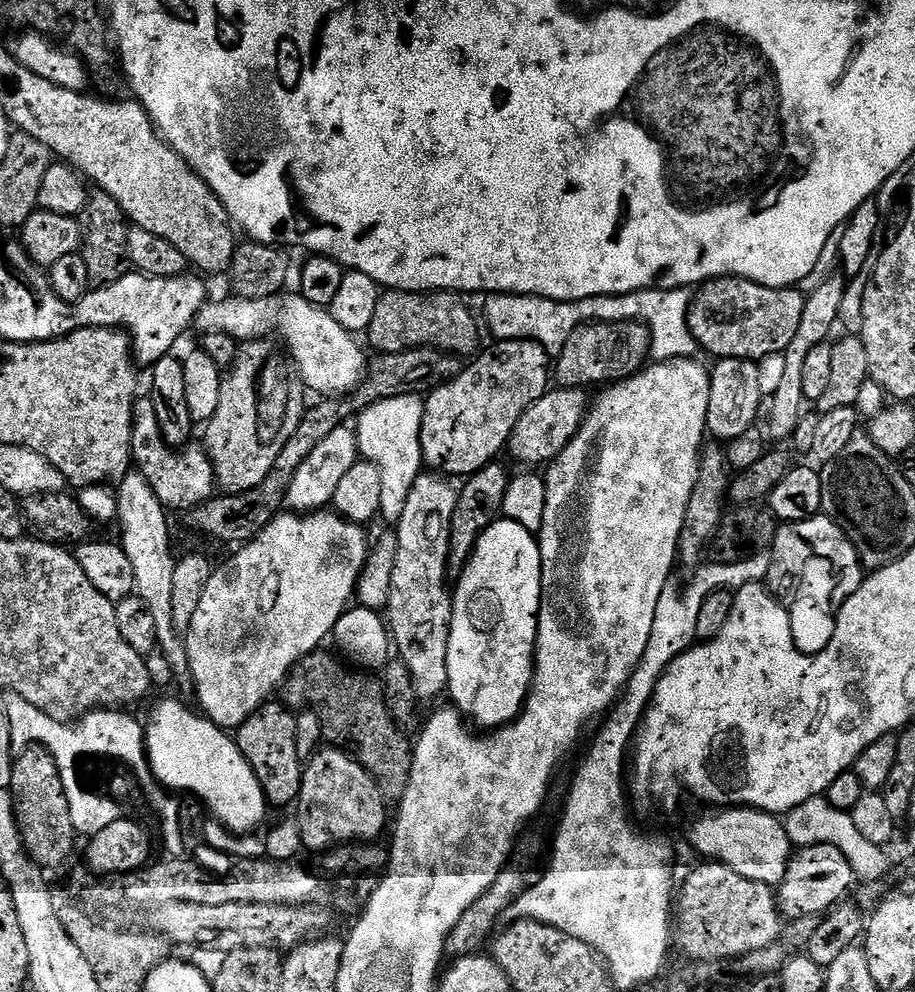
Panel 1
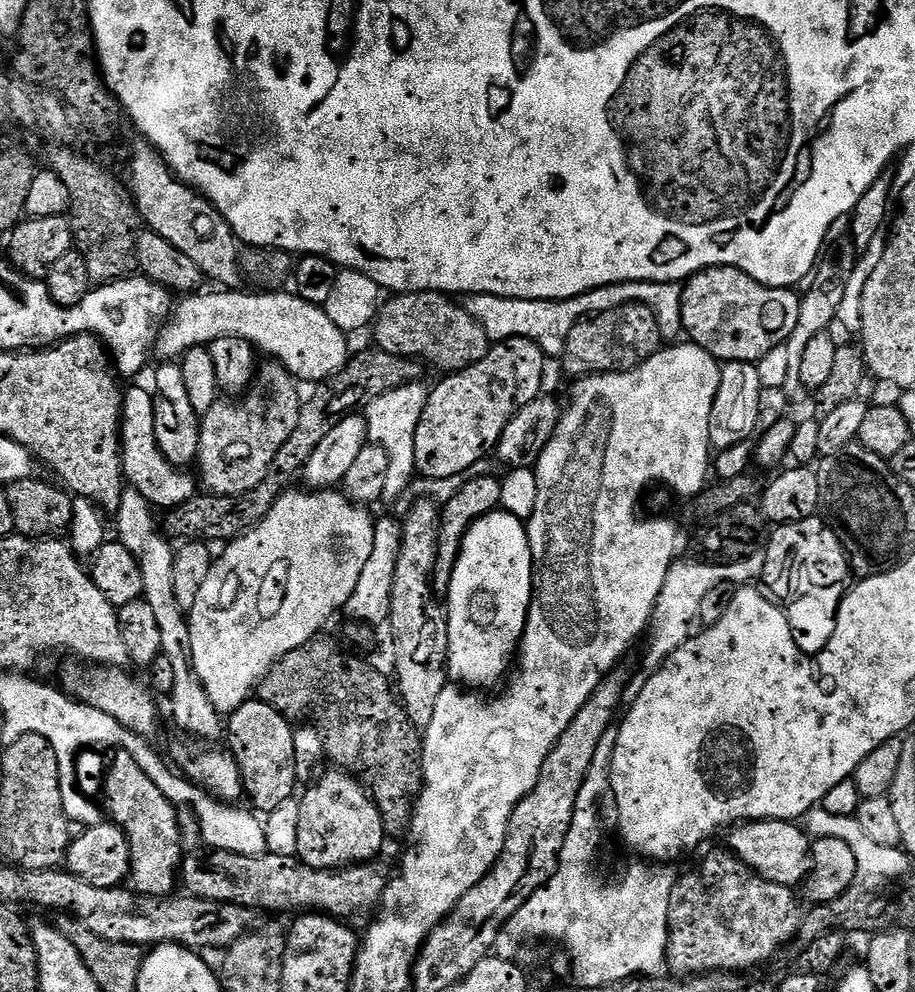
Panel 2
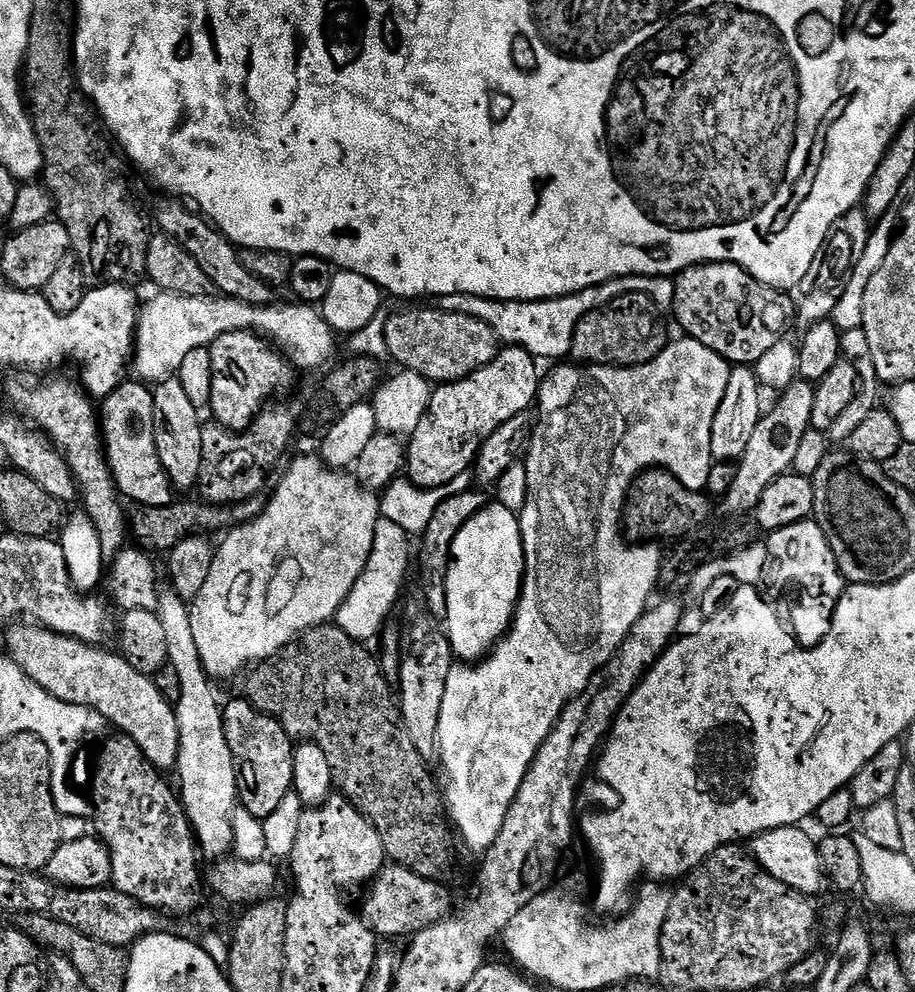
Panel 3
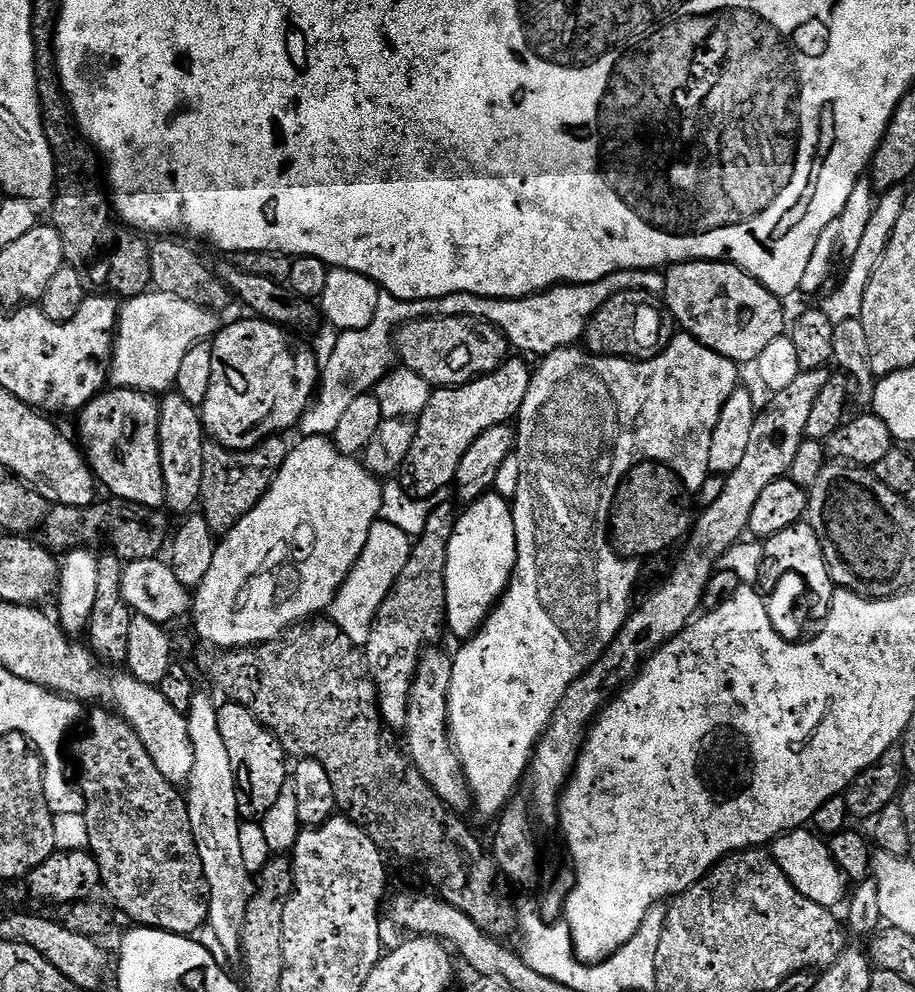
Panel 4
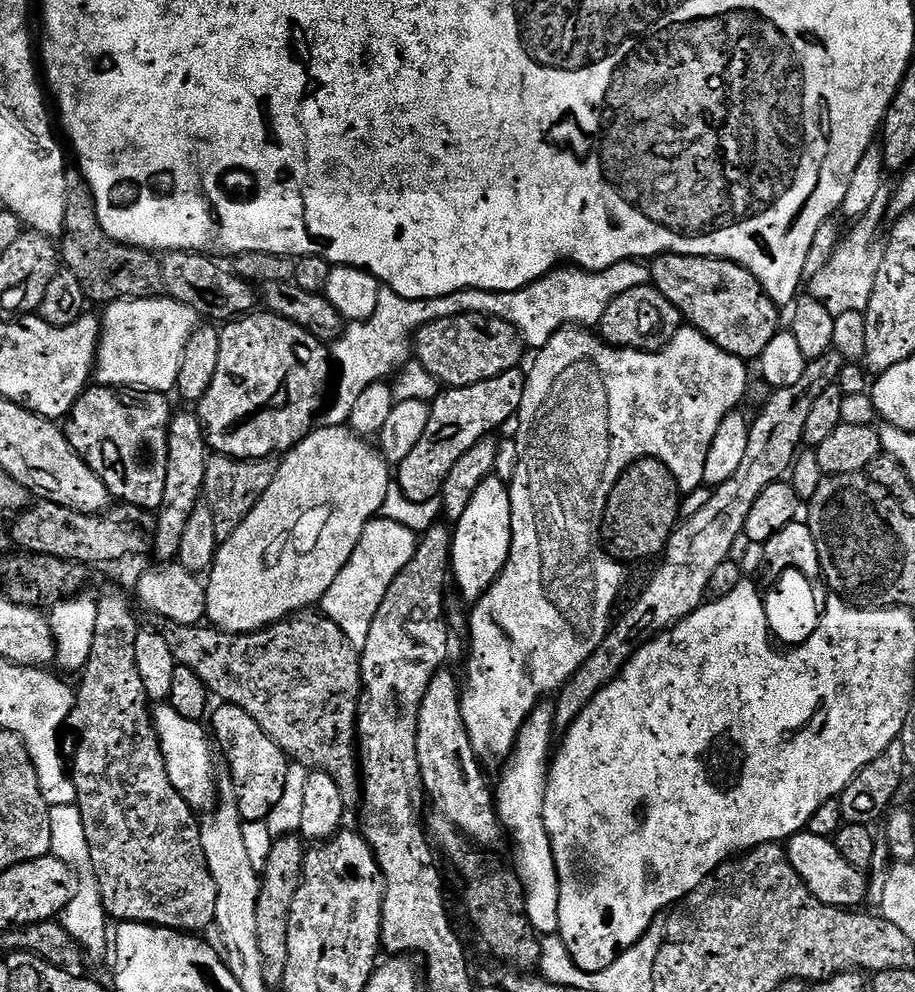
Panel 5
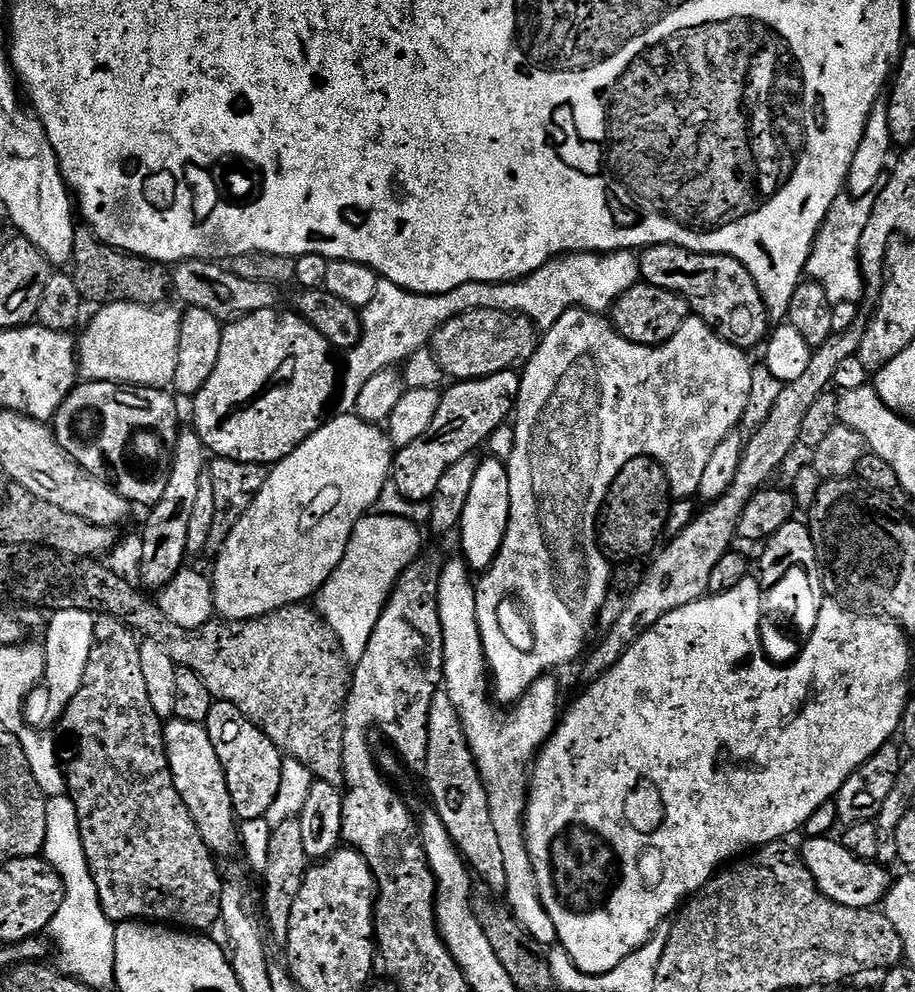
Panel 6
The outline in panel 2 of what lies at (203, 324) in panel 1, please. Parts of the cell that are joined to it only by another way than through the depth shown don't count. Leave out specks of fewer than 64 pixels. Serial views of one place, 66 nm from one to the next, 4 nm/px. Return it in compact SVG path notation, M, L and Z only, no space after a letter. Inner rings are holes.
M212 290L188 294L173 307L166 323L159 329L155 351L164 358L180 358L189 348L210 346L218 338L238 338L265 357L280 364L297 381L324 382L341 372L348 363L350 349L345 333L330 322L323 307L298 298L291 291L261 291L251 296L245 290Z

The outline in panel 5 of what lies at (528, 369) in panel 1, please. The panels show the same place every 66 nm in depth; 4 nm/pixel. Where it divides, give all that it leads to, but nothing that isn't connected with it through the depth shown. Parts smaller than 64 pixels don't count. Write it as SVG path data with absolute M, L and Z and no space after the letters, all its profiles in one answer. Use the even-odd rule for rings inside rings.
M519 367L506 370L489 380L474 382L470 386L448 388L431 401L432 413L426 426L426 434L394 472L394 480L400 483L399 495L414 504L420 504L441 495L444 480L450 474L454 462L474 446L483 436L493 435L508 419L515 417L522 406L525 373Z

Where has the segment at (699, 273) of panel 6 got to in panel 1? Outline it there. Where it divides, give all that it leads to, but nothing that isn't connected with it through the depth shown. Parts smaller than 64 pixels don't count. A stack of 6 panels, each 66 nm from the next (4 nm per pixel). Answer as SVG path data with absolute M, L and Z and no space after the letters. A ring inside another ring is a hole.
M721 276L719 280L707 281L699 285L698 291L692 297L692 305L688 307L688 325L692 337L712 358L759 362L768 356L781 355L790 346L790 342L794 342L794 334L798 334L798 322L802 322L806 296L803 291L796 291L800 290L795 287L767 288L740 276Z

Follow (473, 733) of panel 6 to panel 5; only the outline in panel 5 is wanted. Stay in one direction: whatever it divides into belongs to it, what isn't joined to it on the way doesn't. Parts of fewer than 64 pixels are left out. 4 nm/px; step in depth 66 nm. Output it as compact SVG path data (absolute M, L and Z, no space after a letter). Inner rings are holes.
M541 702L537 704L536 709L532 711L531 716L528 717L528 721L522 726L520 731L520 737L516 739L516 747L511 756L507 757L506 763L508 764L504 768L504 773L500 776L500 781L494 784L494 803L496 806L496 816L500 819L501 829L505 833L508 832L512 835L512 840L516 843L516 865L514 865L514 871L517 879L520 880L521 887L524 888L524 915L527 916L528 921L532 924L532 929L536 931L541 937L555 936L559 933L560 927L558 926L558 894L560 893L560 882L556 877L556 870L552 863L552 857L550 855L550 849L548 846L548 831L544 825L544 791L548 788L548 770L550 767L550 753L554 748L554 740L552 744L552 732L554 733L554 708L551 703Z

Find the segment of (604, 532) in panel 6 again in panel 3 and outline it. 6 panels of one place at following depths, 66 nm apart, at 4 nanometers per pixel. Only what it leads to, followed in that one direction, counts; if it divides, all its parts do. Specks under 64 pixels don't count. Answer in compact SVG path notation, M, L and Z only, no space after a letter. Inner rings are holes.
M645 469L632 482L622 513L622 531L632 544L646 544L648 540L668 537L683 539L698 532L711 514L713 499L703 492L682 486L672 474L664 469Z

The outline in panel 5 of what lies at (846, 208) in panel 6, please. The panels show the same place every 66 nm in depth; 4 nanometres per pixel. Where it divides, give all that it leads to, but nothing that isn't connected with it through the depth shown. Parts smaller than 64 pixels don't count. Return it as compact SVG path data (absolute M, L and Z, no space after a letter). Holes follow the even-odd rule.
M880 188L876 197L868 204L868 213L849 230L844 241L832 252L832 257L811 276L806 284L807 295L813 296L832 316L858 311L864 313L870 302L870 294L874 294L874 282L878 267L878 244L876 235L880 232L880 223L884 220L884 211L890 208L893 189Z

